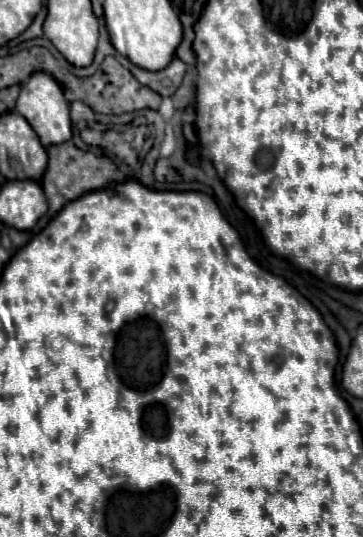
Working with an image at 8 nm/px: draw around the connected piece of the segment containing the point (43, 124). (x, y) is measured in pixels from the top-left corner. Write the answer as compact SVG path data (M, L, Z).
M34 72L26 84L22 84L16 110L28 120L28 124L38 134L40 142L44 146L62 144L72 138L72 126L70 126L70 104L66 102L60 84L46 72Z

